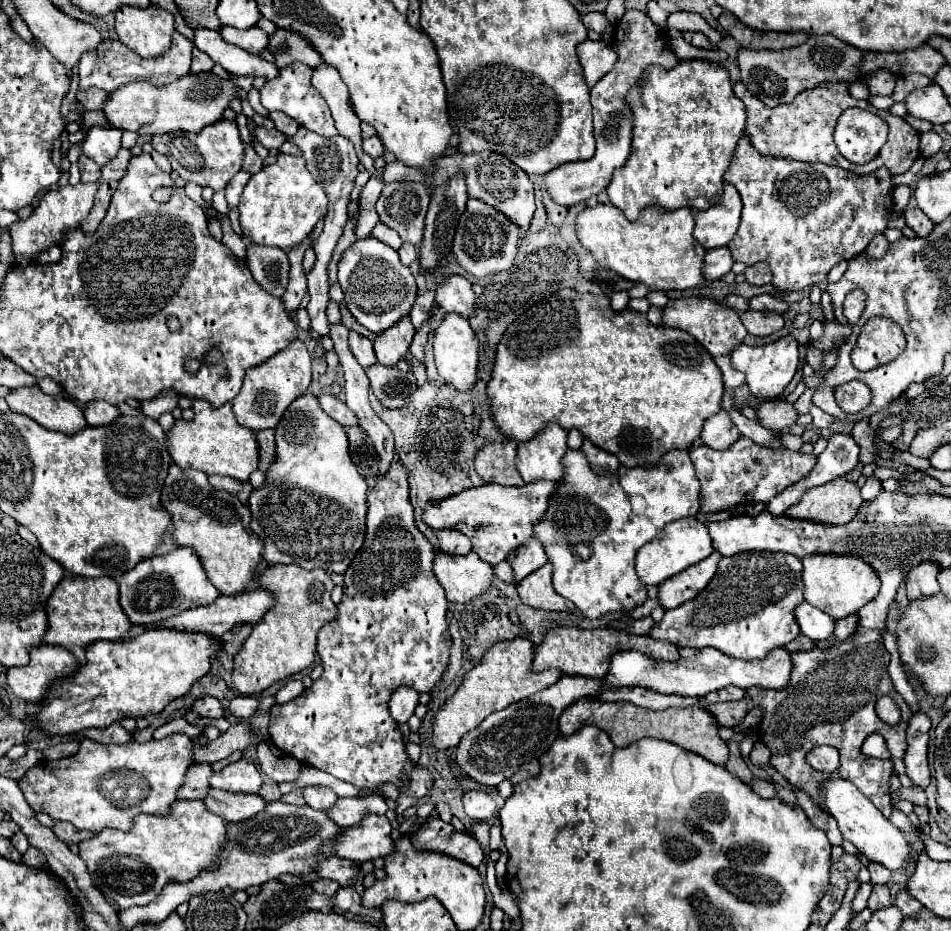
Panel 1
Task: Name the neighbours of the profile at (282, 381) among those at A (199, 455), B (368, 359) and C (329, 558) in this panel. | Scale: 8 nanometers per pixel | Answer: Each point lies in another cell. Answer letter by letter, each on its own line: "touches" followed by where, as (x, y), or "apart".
A: touches (237, 419)
B: apart
C: touches (287, 408)

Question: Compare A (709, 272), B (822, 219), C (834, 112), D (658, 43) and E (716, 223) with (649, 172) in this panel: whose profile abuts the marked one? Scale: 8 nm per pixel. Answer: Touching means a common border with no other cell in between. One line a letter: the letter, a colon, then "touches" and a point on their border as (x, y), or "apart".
A: apart
B: touches (731, 156)
C: touches (743, 106)
D: touches (630, 114)
E: touches (715, 203)

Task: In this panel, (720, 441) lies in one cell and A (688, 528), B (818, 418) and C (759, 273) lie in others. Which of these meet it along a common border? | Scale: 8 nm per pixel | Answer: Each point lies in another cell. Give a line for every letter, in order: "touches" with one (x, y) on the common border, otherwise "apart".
A: apart
B: apart
C: apart

